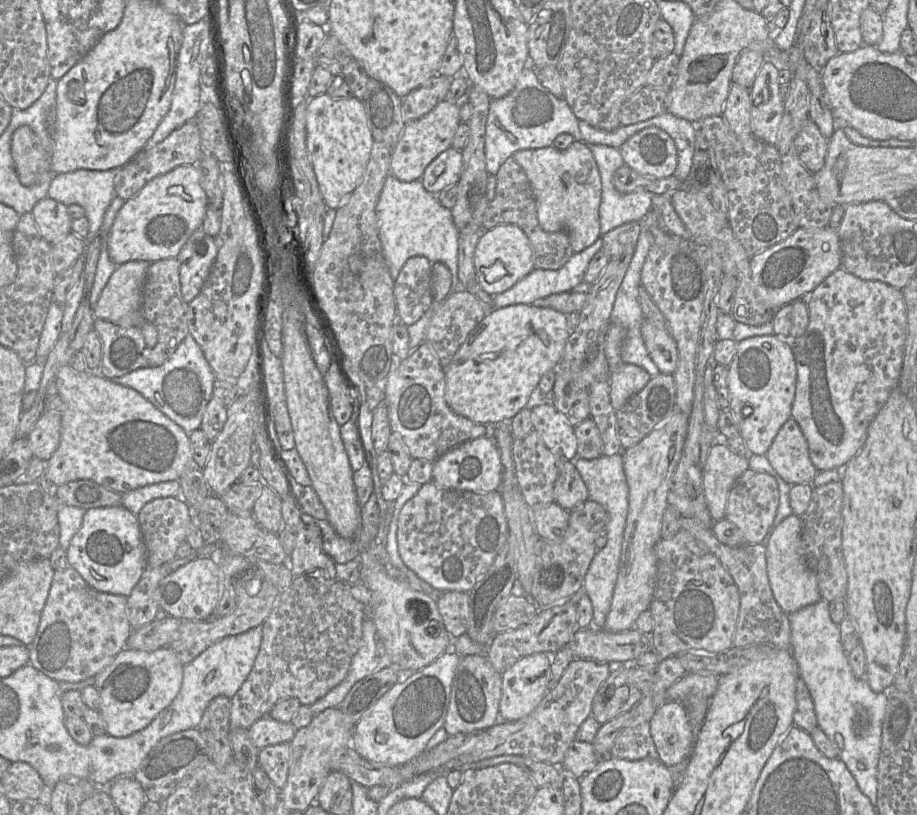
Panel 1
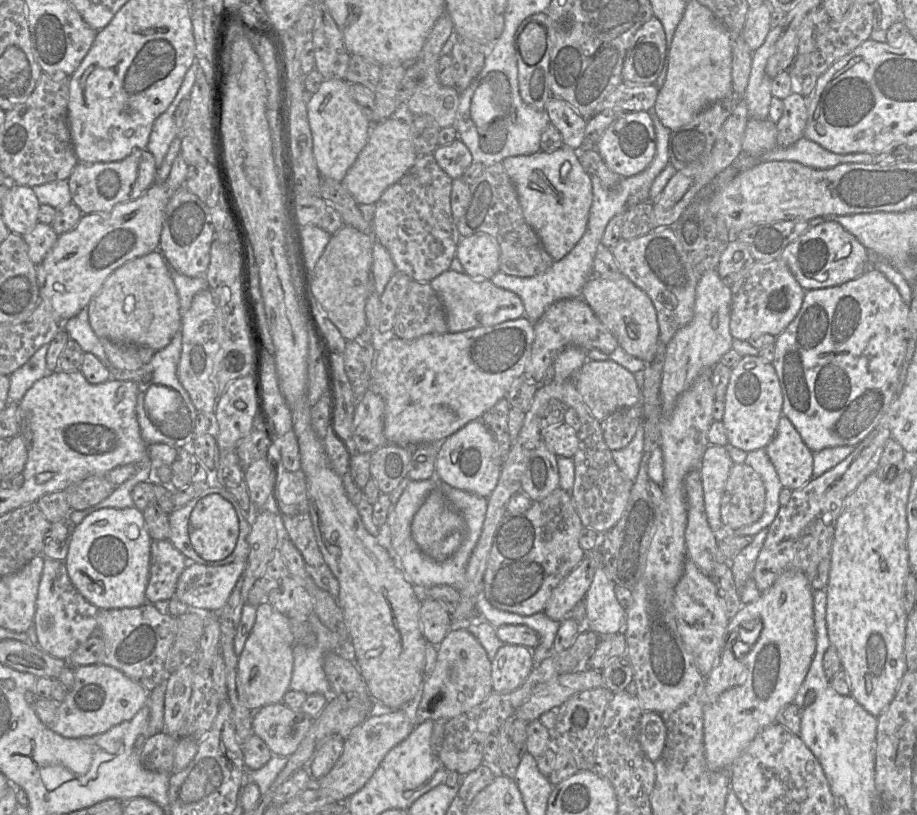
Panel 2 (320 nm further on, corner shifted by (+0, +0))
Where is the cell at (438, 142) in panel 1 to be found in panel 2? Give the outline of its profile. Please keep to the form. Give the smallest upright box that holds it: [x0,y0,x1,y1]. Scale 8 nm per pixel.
[342,117,418,204]

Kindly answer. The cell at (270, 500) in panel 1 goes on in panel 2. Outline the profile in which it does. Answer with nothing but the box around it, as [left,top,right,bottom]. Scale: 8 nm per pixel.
[245,452,276,511]

